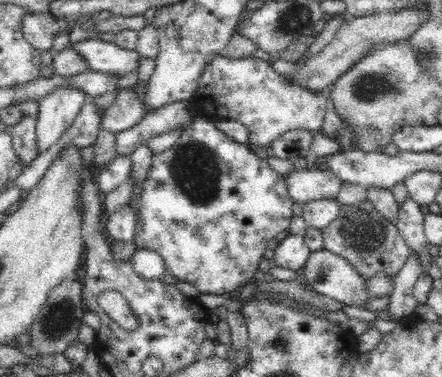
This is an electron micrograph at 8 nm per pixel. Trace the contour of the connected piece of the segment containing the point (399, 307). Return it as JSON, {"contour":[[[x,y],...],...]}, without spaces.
{"contour":[[[410,253],[404,267],[395,277],[393,292],[390,295],[389,315],[386,318],[398,322],[398,319],[408,315],[419,304],[414,296],[414,283],[419,278],[420,272],[417,257]]]}

